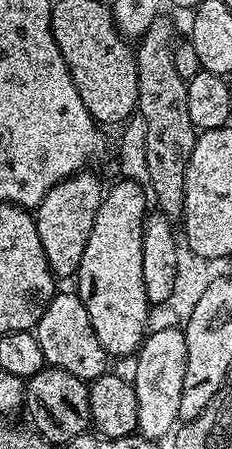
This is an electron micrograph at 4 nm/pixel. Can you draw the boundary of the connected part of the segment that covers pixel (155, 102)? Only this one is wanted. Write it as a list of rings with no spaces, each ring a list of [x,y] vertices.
[[[160,19],[155,21],[149,27],[149,31],[138,40],[137,48],[134,50],[139,88],[137,113],[144,116],[146,122],[145,154],[149,165],[147,185],[153,194],[154,204],[155,201],[159,204],[156,205],[158,212],[172,219],[183,216],[185,171],[189,167],[189,155],[193,155],[197,136],[193,119],[189,119],[187,81],[180,76],[174,63],[176,46],[174,27],[166,19]]]

